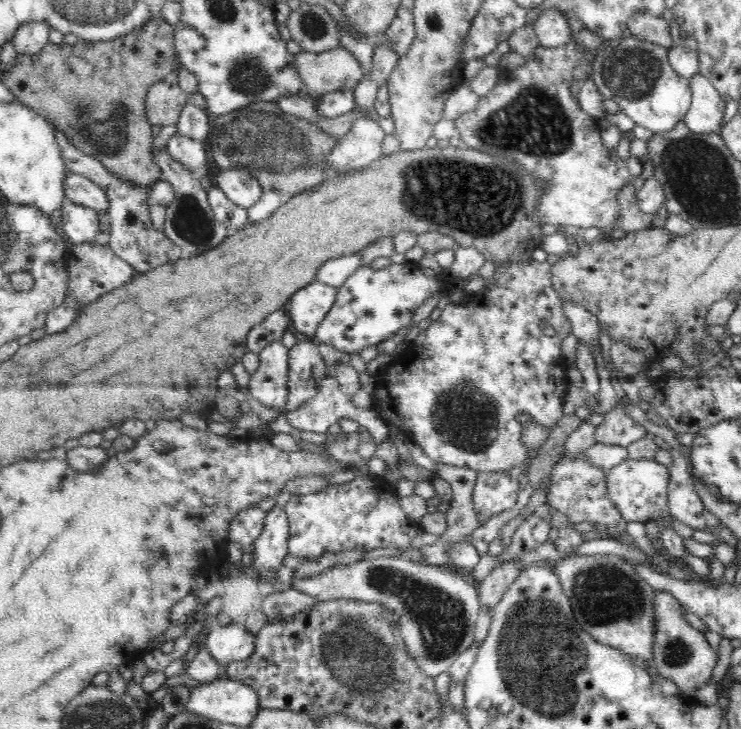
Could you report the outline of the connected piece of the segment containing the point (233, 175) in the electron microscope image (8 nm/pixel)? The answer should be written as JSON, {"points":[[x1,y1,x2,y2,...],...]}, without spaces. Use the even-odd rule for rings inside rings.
{"points":[[220,169,216,186,220,187,234,204,244,208,254,206,265,191,260,181,242,169]]}

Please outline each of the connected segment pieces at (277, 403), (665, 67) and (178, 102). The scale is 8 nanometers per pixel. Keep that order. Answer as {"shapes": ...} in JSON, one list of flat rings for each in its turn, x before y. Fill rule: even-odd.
{"shapes":[[[272,342,259,352,260,364,258,370,251,374,248,391,252,398,256,398,261,405,268,408,275,408,280,413,285,414,286,402,288,402,288,349,281,342]],[[629,33,605,44,595,56,590,74,600,95,616,101,620,110,636,125,654,133,672,130,688,112,692,96,688,78,678,74,668,62,667,48,642,41]],[[177,57,174,59,174,70,164,80,154,84,148,90,144,108,148,120,153,125,164,127,168,124,176,124,180,118,182,108,187,104,186,94,178,83,178,69,181,64]]]}

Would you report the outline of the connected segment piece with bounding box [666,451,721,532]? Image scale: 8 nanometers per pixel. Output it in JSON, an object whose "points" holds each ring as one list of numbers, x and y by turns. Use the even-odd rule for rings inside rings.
{"points":[[678,451,672,453,672,466,669,468,666,500,670,514,686,532,702,530,710,532,714,526,720,526,721,520,708,511,697,494,692,475,689,473,689,464]]}

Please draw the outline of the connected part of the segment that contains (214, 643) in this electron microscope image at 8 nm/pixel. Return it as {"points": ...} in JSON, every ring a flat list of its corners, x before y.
{"points":[[238,624,214,625,204,642,222,669,230,663,250,658,255,651,255,635]]}

